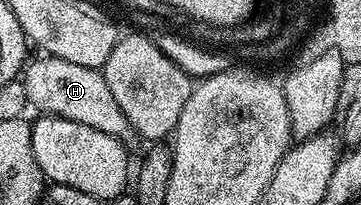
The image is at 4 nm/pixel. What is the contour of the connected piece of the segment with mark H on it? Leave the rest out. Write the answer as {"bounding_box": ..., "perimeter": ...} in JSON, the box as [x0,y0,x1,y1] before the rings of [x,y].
{"bounding_box":[22,55,134,143],"perimeter":[[[44,55],[41,58],[32,63],[30,61],[22,73],[28,102],[34,109],[38,109],[37,112],[47,116],[73,119],[74,122],[81,122],[98,131],[114,135],[125,143],[131,142],[130,139],[133,140],[134,134],[129,120],[115,102],[103,72],[81,67],[76,63],[70,63],[69,60],[57,57]]]}

